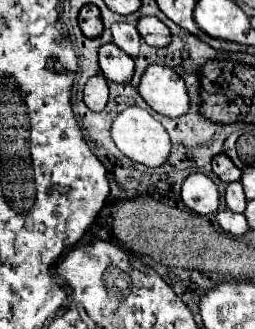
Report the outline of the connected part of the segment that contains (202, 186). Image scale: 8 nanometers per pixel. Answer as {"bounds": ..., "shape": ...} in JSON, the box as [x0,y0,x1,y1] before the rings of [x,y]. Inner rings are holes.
{"bounds":[181,174,219,214],"shape":[[[191,174],[181,188],[183,204],[197,214],[213,214],[219,206],[219,192],[213,180],[205,174]]]}

